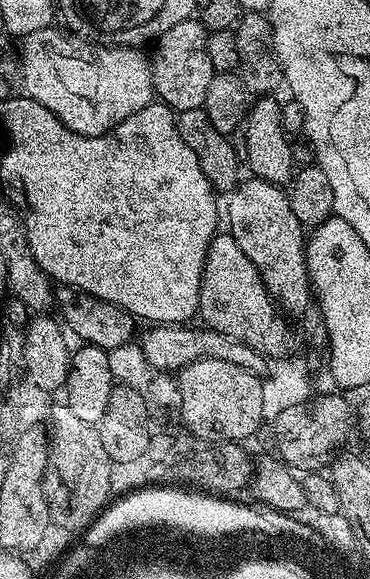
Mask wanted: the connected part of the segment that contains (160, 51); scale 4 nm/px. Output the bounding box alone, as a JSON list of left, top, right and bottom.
[150,19,214,114]

